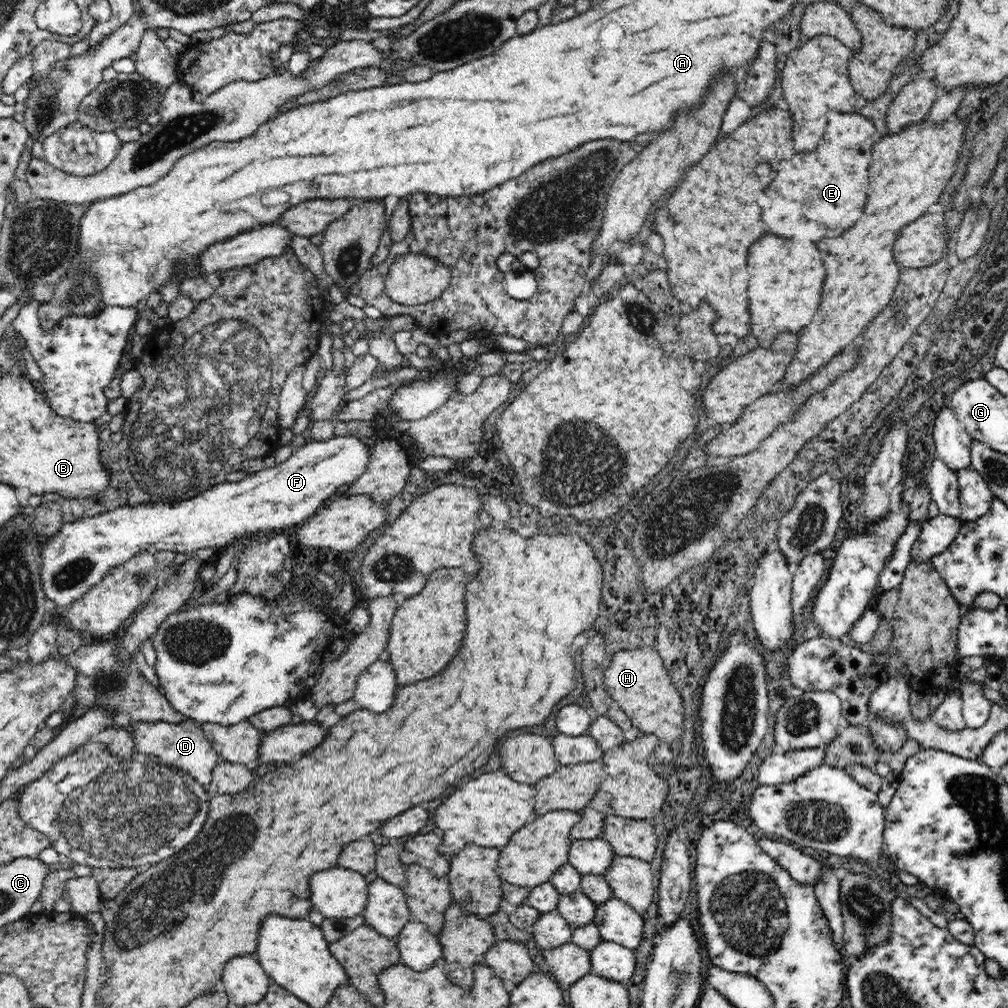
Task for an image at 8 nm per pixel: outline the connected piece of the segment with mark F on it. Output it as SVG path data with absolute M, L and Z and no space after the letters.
M329 435L329 439L325 441L311 441L307 442L303 447L295 448L287 460L274 467L265 468L255 472L250 477L246 477L237 482L226 481L224 484L214 485L212 488L206 489L202 495L196 496L190 500L182 500L172 504L140 503L133 507L125 506L124 508L118 508L118 510L110 510L110 512L100 514L100 516L82 518L82 520L75 520L74 522L63 524L63 527L57 532L57 535L54 535L49 539L40 538L39 540L38 547L41 550L41 560L38 569L41 574L41 583L45 597L50 600L50 602L54 602L56 607L60 606L60 609L63 608L64 610L64 607L67 608L74 604L77 600L80 600L80 598L82 598L82 594L84 594L84 592L88 592L94 584L98 584L98 582L106 576L106 572L110 571L110 568L114 568L114 566L118 566L120 564L126 564L132 556L136 556L140 552L172 551L179 554L181 557L184 554L200 550L200 548L213 548L219 550L221 547L228 546L230 542L240 539L241 537L246 538L259 534L272 534L273 532L286 530L286 528L296 528L296 526L305 524L313 514L318 512L320 507L333 499L333 497L336 497L342 490L345 489L346 486L348 486L348 484L350 484L350 482L358 480L358 476L362 476L362 472L368 468L368 462L370 462L370 447L362 442L360 438L357 438L354 435L339 435L335 437Z

